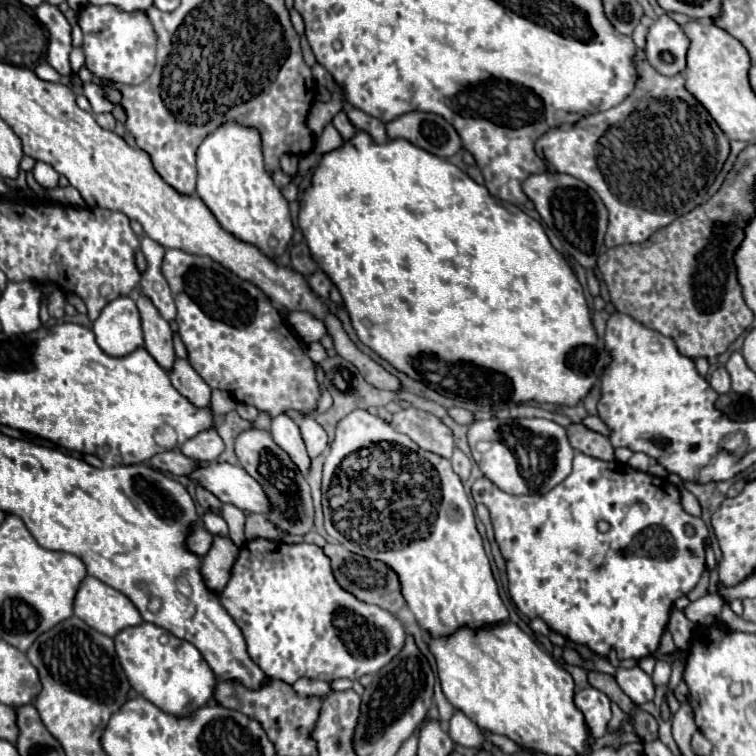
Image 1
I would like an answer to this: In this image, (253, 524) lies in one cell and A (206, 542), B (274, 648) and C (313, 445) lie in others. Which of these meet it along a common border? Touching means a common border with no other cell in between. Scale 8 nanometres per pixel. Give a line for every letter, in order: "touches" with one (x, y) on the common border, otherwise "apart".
A: apart
B: touches (264, 539)
C: apart

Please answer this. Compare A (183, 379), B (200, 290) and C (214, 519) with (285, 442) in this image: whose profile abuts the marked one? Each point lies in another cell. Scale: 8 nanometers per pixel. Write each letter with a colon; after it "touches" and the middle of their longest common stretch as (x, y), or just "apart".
A: apart
B: touches (280, 413)
C: apart

